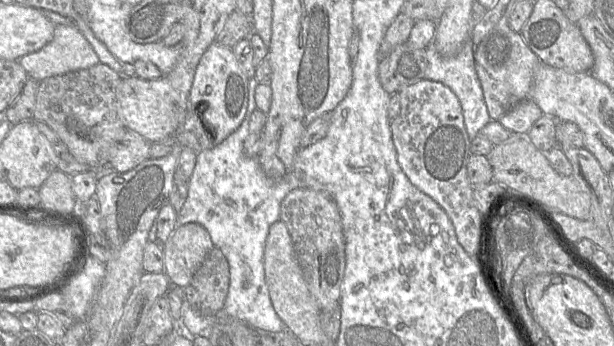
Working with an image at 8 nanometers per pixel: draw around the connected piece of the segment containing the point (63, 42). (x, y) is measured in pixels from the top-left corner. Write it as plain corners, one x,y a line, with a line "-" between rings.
59,24
55,25
50,42
18,61
29,78
41,82
52,76
92,67
99,63
99,58
77,27

